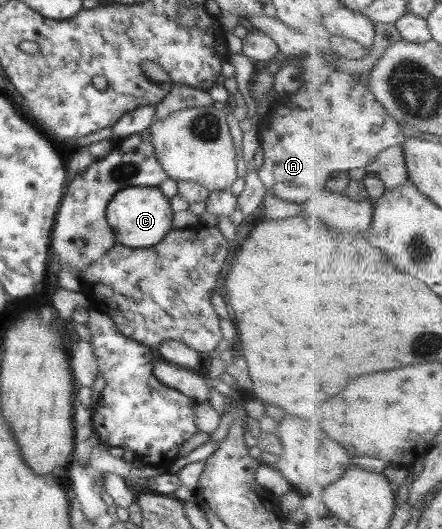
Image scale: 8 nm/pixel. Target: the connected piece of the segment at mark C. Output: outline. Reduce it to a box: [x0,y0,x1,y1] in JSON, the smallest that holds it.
[105,187,172,249]

